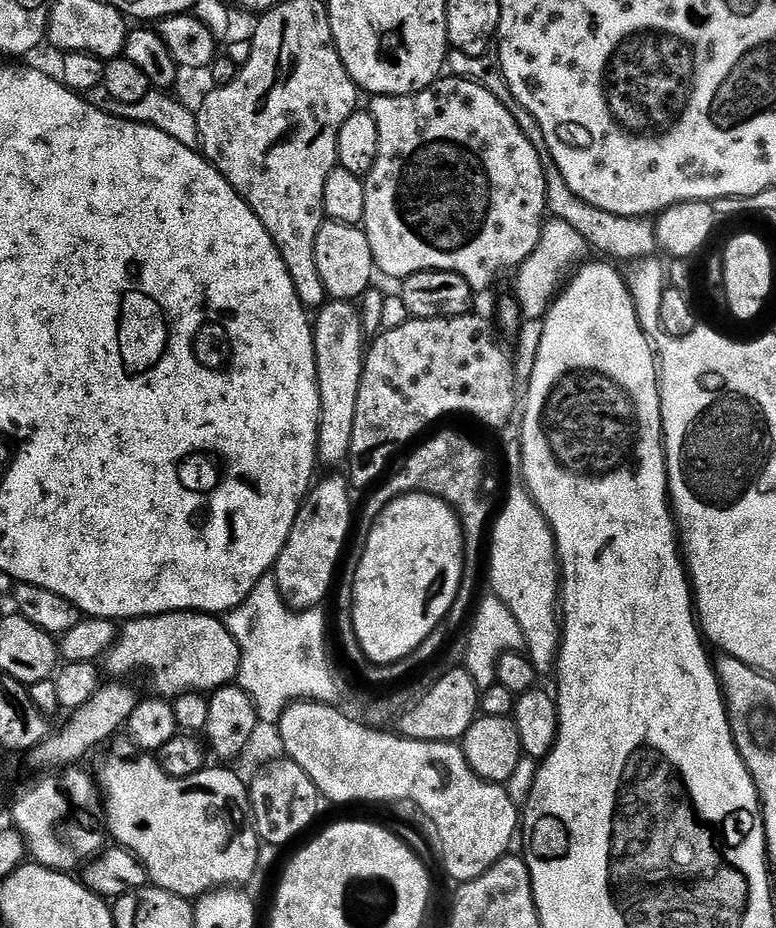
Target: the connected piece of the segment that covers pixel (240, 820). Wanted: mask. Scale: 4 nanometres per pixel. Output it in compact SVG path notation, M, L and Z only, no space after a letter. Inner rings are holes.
M131 742L124 744L113 743L112 749L108 752L108 757L100 764L100 776L98 775L98 787L100 795L106 801L104 809L104 819L106 821L106 831L113 841L119 847L126 849L128 852L133 852L136 857L142 862L142 866L148 872L149 881L155 887L162 890L170 890L179 896L187 896L189 898L199 898L208 893L215 892L217 889L231 889L233 886L248 886L251 885L252 877L257 875L260 867L260 845L262 843L259 836L256 835L256 829L252 822L250 809L248 806L248 784L245 781L240 781L234 773L231 772L231 767L216 766L220 768L211 768L205 766L196 772L193 776L187 776L184 780L179 780L173 776L167 776L160 769L160 761L155 755L145 754L137 751L135 745Z

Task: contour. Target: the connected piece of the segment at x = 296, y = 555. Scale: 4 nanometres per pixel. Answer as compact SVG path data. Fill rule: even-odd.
M347 475L328 476L317 483L304 497L300 506L300 513L290 530L290 538L286 538L286 546L282 546L282 554L276 559L274 575L280 596L285 604L293 610L307 610L320 608L332 588L332 579L336 576L336 567L340 564L340 551L348 540L348 531L354 528L354 512L352 516L352 496L350 481Z

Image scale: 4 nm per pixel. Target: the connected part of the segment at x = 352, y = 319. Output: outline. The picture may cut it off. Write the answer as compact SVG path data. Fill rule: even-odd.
M329 299L314 316L312 329L314 358L320 395L320 425L316 454L321 465L343 465L348 459L354 434L354 413L358 411L358 386L362 386L366 337L360 309L350 300Z

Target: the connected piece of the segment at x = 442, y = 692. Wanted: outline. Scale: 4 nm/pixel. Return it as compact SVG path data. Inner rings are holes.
M467 667L452 668L428 693L421 695L416 703L405 708L398 717L399 735L405 740L421 740L422 742L463 741L466 730L478 718L481 693Z

